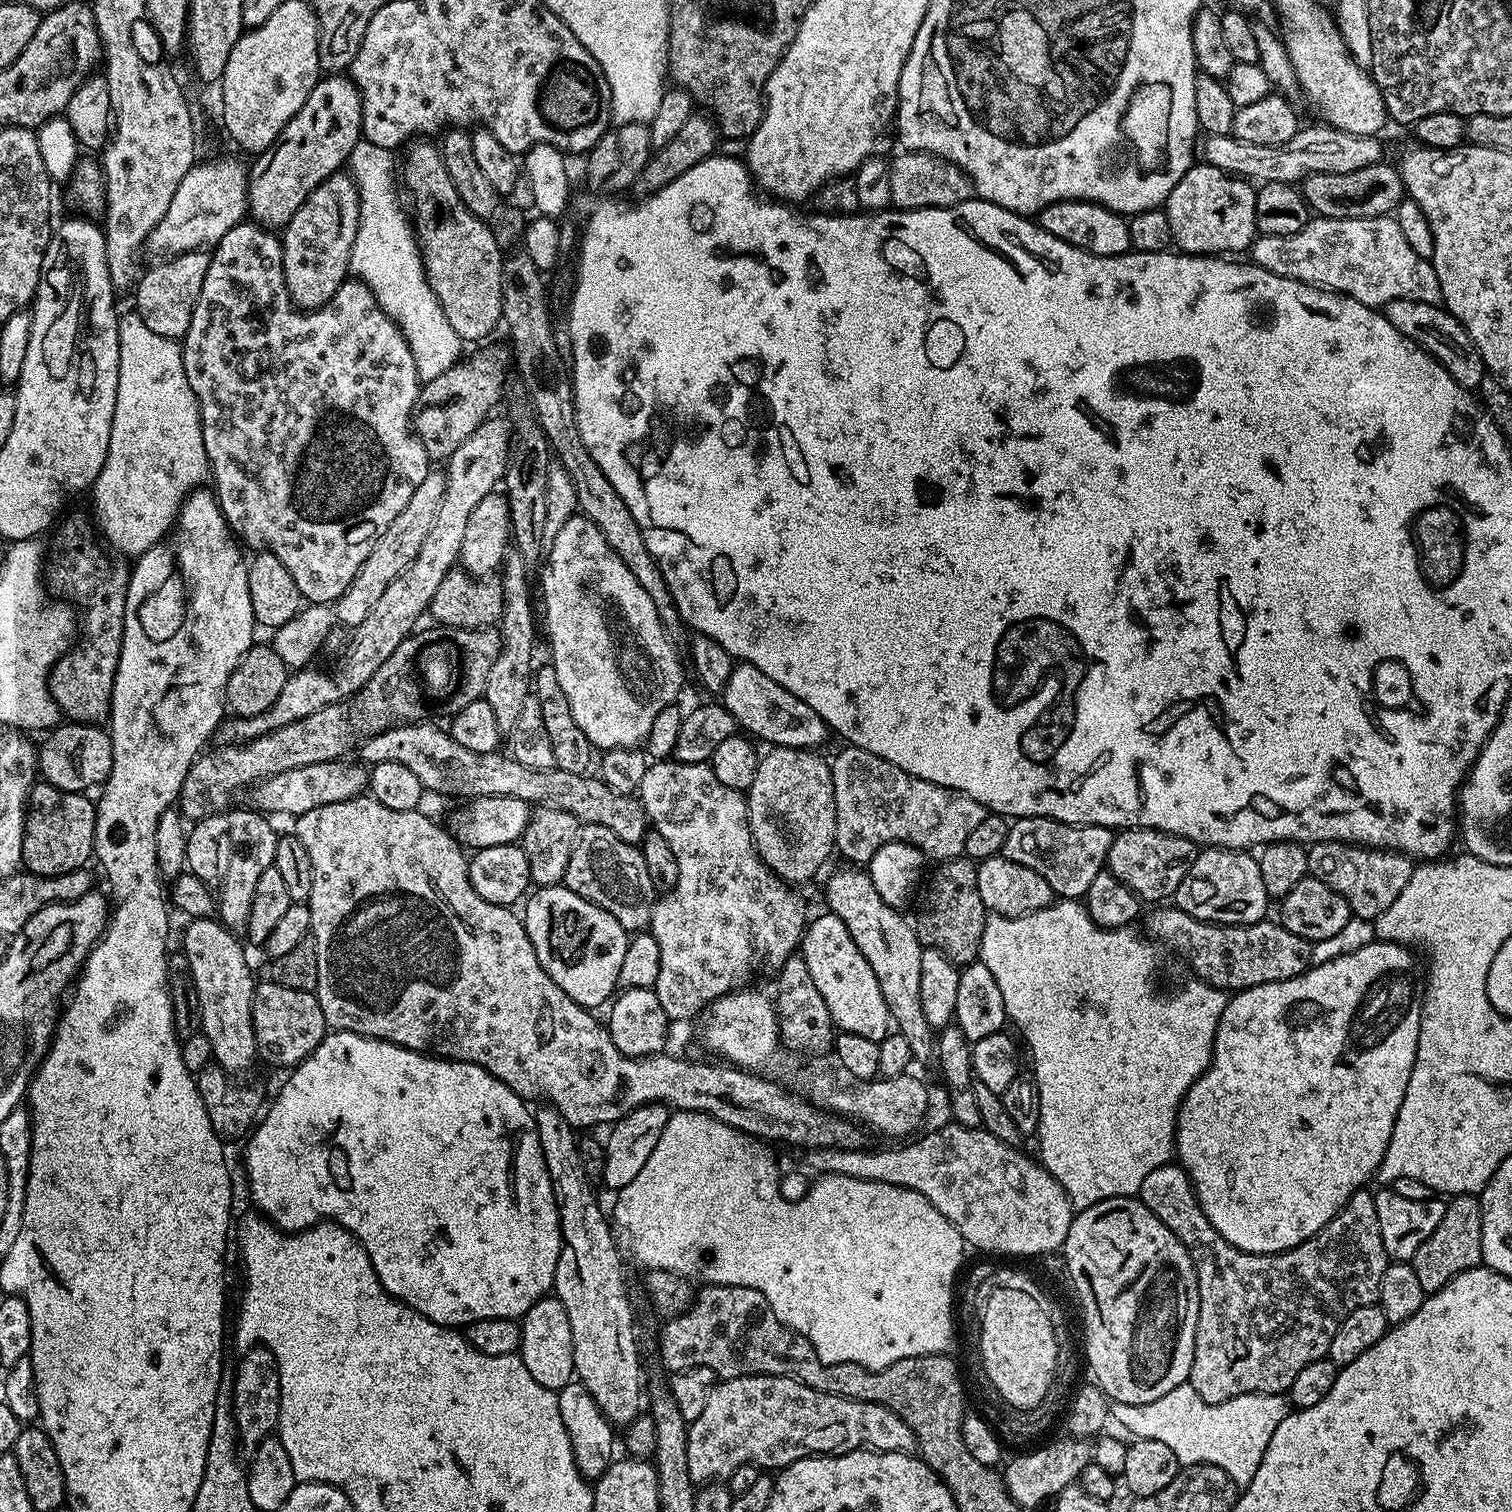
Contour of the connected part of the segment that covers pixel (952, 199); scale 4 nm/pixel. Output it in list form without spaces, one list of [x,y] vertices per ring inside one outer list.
[[[901,151],[901,156],[893,158],[886,168],[886,196],[891,207],[896,210],[906,208],[953,208],[962,202],[973,199],[972,180],[957,164],[951,164],[940,156],[929,156],[926,152]]]

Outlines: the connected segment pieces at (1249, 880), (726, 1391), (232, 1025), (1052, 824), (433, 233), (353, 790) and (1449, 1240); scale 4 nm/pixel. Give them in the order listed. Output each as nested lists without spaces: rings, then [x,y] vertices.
[[[1209,848],[1197,851],[1194,866],[1178,886],[1175,907],[1207,924],[1256,924],[1269,915],[1270,898],[1262,886],[1255,855],[1235,848]]]
[[[739,1376],[733,1380],[721,1379],[710,1390],[710,1399],[706,1401],[702,1414],[690,1421],[686,1466],[693,1485],[703,1486],[717,1478],[728,1477],[743,1464],[754,1464],[761,1470],[784,1470],[789,1464],[796,1464],[807,1456],[841,1456],[843,1452],[860,1449],[912,1454],[917,1451],[917,1446],[910,1426],[906,1426],[894,1410],[881,1404],[831,1396],[785,1376]]]
[[[195,917],[188,922],[181,949],[187,958],[193,984],[198,1026],[206,1036],[213,1061],[229,1074],[240,1074],[257,1061],[253,1028],[253,978],[243,948],[231,929],[213,917]]]
[[[1021,816],[1008,826],[1003,856],[1018,866],[1030,866],[1050,882],[1050,890],[1065,900],[1080,900],[1090,890],[1094,878],[1105,871],[1113,829],[1097,824],[1067,824],[1049,816]]]
[[[420,138],[409,143],[404,164],[402,160],[402,184],[412,195],[414,231],[420,255],[424,258],[424,272],[446,319],[450,326],[454,326],[454,334],[458,334],[464,342],[484,340],[502,324],[505,253],[495,241],[489,225],[478,219],[462,202],[439,147],[424,140],[427,139]]]
[[[342,762],[315,763],[314,766],[295,767],[294,770],[268,776],[251,789],[253,807],[266,814],[276,812],[290,814],[289,817],[295,818],[308,810],[329,805],[330,802],[346,801],[361,795],[367,787],[367,769],[343,764]]]
[[[1453,1196],[1445,1203],[1442,1222],[1418,1246],[1410,1261],[1425,1294],[1442,1290],[1458,1274],[1482,1264],[1482,1210],[1476,1196]]]

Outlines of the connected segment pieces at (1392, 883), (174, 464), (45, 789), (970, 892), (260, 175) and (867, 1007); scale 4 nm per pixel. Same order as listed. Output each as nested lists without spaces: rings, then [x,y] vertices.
[[[1327,840],[1307,845],[1308,870],[1311,875],[1326,882],[1330,890],[1338,890],[1350,906],[1353,917],[1375,922],[1382,910],[1390,910],[1394,898],[1402,894],[1414,867],[1411,856],[1390,852],[1386,848],[1366,848],[1362,844],[1347,844],[1341,840]]]
[[[128,310],[120,316],[118,326],[118,398],[114,402],[114,422],[110,426],[110,450],[106,450],[106,462],[98,474],[96,483],[90,489],[92,504],[96,507],[96,520],[104,531],[104,536],[120,552],[125,552],[129,558],[141,556],[146,550],[153,548],[156,543],[164,539],[169,530],[175,525],[176,517],[180,515],[180,507],[184,505],[184,499],[189,492],[199,489],[203,480],[210,476],[208,459],[206,458],[206,446],[202,442],[202,422],[200,421],[200,407],[196,401],[194,390],[190,388],[190,382],[186,378],[186,370],[182,366],[182,347],[177,341],[170,338],[162,338],[162,334],[154,334],[146,322],[134,310]]]
[[[47,782],[32,785],[24,814],[22,864],[31,875],[57,876],[83,868],[93,859],[92,843],[96,825],[96,805],[87,795],[67,792]]]
[[[957,858],[939,861],[933,868],[936,869],[931,869],[915,905],[916,936],[924,948],[937,948],[958,966],[967,966],[979,957],[986,919],[982,894],[978,894],[976,864],[967,858]]]
[[[328,74],[317,80],[302,110],[290,118],[282,134],[250,164],[248,212],[257,224],[269,230],[283,229],[298,206],[326,178],[341,171],[348,156],[362,139],[362,102],[356,83],[344,74]]]
[[[831,914],[823,915],[805,927],[804,939],[800,941],[799,951],[810,970],[810,978],[814,978],[818,994],[826,998],[826,1010],[830,1010],[833,1025],[840,1032],[882,1041],[890,1031],[890,1017],[878,986],[878,978],[874,978],[870,962],[862,958],[862,950],[858,950],[854,938],[850,938],[846,922]]]

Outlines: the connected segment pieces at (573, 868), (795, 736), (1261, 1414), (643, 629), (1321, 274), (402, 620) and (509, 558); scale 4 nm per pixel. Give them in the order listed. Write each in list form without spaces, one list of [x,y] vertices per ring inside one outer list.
[[[585,824],[581,827],[562,884],[574,890],[574,894],[594,902],[597,910],[614,914],[614,918],[618,918],[624,931],[629,934],[639,933],[651,925],[658,893],[650,882],[646,862],[637,845],[622,842],[622,838],[618,838],[614,830],[606,830],[606,826]]]
[[[740,662],[733,667],[730,682],[726,682],[722,693],[722,703],[749,737],[757,741],[765,740],[768,746],[816,750],[830,736],[830,729],[824,719],[814,714],[814,710],[810,710],[802,698],[794,698],[790,690],[778,686],[774,678],[766,678],[766,674],[762,674],[762,670],[753,664]]]
[[[1190,1383],[1179,1384],[1174,1386],[1174,1390],[1170,1390],[1170,1394],[1162,1394],[1162,1398],[1154,1398],[1154,1402],[1149,1404],[1117,1404],[1113,1403],[1110,1408],[1110,1416],[1113,1421],[1116,1420],[1129,1432],[1129,1437],[1144,1440],[1145,1438],[1154,1438],[1158,1442],[1166,1442],[1166,1446],[1170,1446],[1170,1450],[1174,1450],[1174,1458],[1178,1458],[1178,1462],[1182,1466],[1189,1464],[1213,1464],[1222,1470],[1226,1470],[1226,1474],[1230,1474],[1230,1478],[1236,1483],[1237,1489],[1243,1490],[1247,1484],[1252,1481],[1254,1474],[1258,1470],[1259,1464],[1262,1462],[1262,1454],[1266,1454],[1266,1446],[1270,1446],[1270,1438],[1274,1438],[1274,1430],[1278,1430],[1278,1426],[1282,1423],[1282,1418],[1286,1418],[1290,1411],[1290,1401],[1287,1395],[1278,1392],[1251,1392],[1250,1394],[1242,1394],[1238,1398],[1230,1398],[1226,1402],[1218,1402],[1217,1404],[1208,1404],[1194,1390],[1194,1386]]]
[[[583,514],[572,516],[566,526],[558,530],[556,537],[550,541],[543,568],[542,628],[548,631],[548,644],[552,647],[550,662],[554,666],[554,674],[558,674],[558,686],[562,686],[566,702],[570,702],[574,722],[578,722],[593,749],[643,745],[654,718],[658,718],[666,706],[677,703],[676,695],[684,684],[684,668],[672,645],[673,637],[658,618],[658,610],[654,602],[650,602],[650,594],[646,594],[638,578],[626,570],[626,562],[614,554],[602,530],[598,530],[596,523]]]
[[[1391,215],[1361,220],[1339,220],[1329,216],[1312,218],[1298,234],[1257,235],[1250,255],[1251,263],[1260,268],[1349,296],[1374,309],[1395,300],[1441,303],[1438,274],[1431,260],[1422,258],[1410,247],[1402,234],[1402,226],[1398,226]]]
[[[491,416],[478,426],[478,430],[474,430],[474,434],[470,434],[470,438],[466,438],[466,442],[462,442],[462,446],[458,446],[458,450],[454,450],[454,454],[449,456],[446,461],[446,490],[442,498],[442,506],[438,506],[434,526],[430,526],[430,534],[426,534],[426,542],[422,542],[422,550],[418,550],[414,562],[410,562],[410,566],[406,566],[406,570],[402,570],[402,574],[398,574],[398,578],[394,578],[394,582],[390,582],[390,586],[386,586],[386,591],[383,592],[382,598],[378,598],[374,610],[370,610],[370,614],[366,614],[366,618],[357,628],[351,629],[352,641],[345,646],[344,653],[341,654],[340,661],[336,664],[336,669],[333,672],[319,672],[316,666],[309,666],[293,671],[286,678],[286,686],[282,686],[282,694],[278,694],[278,702],[274,702],[274,706],[270,706],[270,710],[257,716],[237,716],[225,719],[223,721],[225,724],[220,728],[221,741],[243,742],[264,736],[267,732],[278,730],[290,722],[298,722],[298,718],[306,718],[326,706],[347,701],[355,692],[362,690],[362,686],[366,686],[366,682],[370,682],[370,678],[374,678],[378,666],[382,666],[382,662],[386,662],[386,658],[390,658],[390,654],[394,654],[398,642],[413,635],[414,629],[417,627],[417,625],[415,626],[416,619],[423,612],[425,615],[434,594],[438,594],[438,586],[442,586],[442,578],[446,578],[446,574],[457,567],[462,550],[462,537],[466,535],[466,522],[470,522],[470,514],[474,511],[474,506],[478,506],[478,502],[482,502],[482,498],[493,495],[497,491],[498,485],[503,481],[504,471],[508,469],[508,450],[511,442],[511,421],[504,416],[502,418]]]
[[[509,551],[504,558],[502,565],[502,573],[504,578],[500,580],[501,587],[504,589],[504,613],[500,615],[498,621],[498,631],[502,637],[500,641],[500,653],[494,662],[494,666],[490,668],[490,674],[486,678],[486,686],[484,687],[484,695],[482,699],[490,702],[490,706],[496,715],[498,726],[501,733],[507,734],[514,730],[514,722],[518,722],[518,713],[522,710],[522,702],[526,702],[526,698],[534,688],[534,663],[532,664],[532,651],[536,648],[536,628],[538,632],[538,616],[532,613],[532,596],[528,593],[528,572],[530,566],[522,558],[522,554],[518,551]]]

